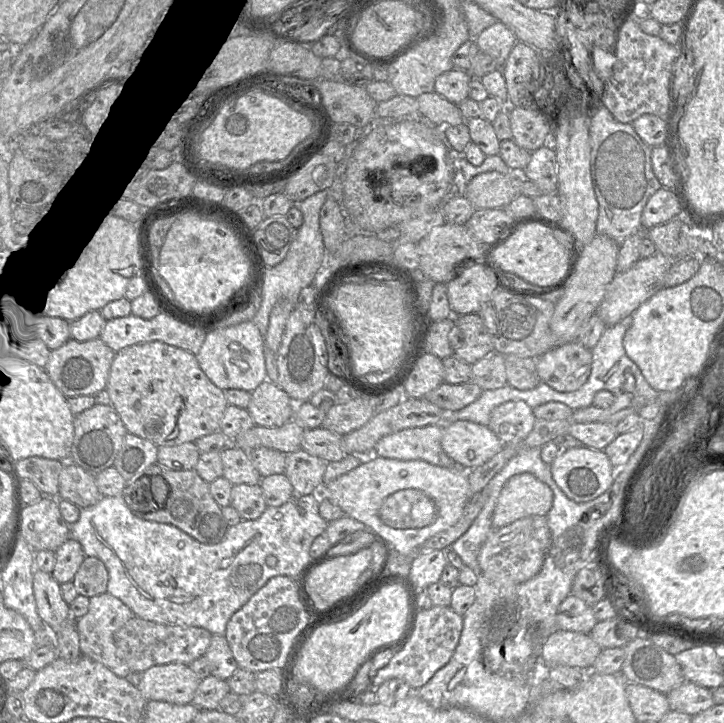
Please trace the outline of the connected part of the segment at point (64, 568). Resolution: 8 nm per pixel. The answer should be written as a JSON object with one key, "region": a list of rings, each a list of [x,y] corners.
{"region":[[[68,538],[55,551],[55,565],[51,575],[59,583],[71,582],[85,558],[81,544]]]}

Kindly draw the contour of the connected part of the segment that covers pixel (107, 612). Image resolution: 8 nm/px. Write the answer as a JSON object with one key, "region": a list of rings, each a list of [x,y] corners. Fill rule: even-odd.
{"region":[[[108,592],[89,599],[88,612],[76,620],[81,654],[100,662],[117,676],[125,678],[131,673],[131,670],[117,656],[114,635],[127,621],[135,617],[135,615],[121,600]]]}

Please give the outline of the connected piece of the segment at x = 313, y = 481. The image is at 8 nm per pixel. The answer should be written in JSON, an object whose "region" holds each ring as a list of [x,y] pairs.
{"region":[[[303,449],[286,454],[284,474],[293,486],[292,499],[299,499],[301,496],[311,493],[322,494],[326,464],[323,459],[311,455]]]}

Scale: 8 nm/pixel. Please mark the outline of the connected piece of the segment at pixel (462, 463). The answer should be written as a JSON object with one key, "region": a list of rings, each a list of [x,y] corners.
{"region":[[[465,420],[440,425],[443,425],[444,452],[463,470],[483,465],[503,448],[501,440],[488,426]]]}

